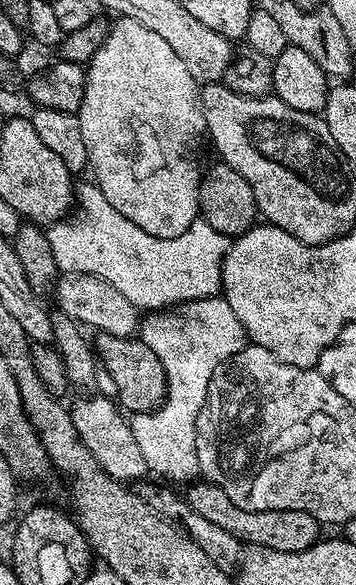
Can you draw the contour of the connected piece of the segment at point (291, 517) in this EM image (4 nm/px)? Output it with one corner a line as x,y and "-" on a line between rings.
195,482
185,492
185,499
189,506
207,518
214,525
221,526
226,533
237,538
243,546
256,544
265,546
269,550
281,550
282,552
300,552
309,550
318,544
321,539
321,525
317,518
305,514
301,510
241,510
227,497
225,490
210,482

